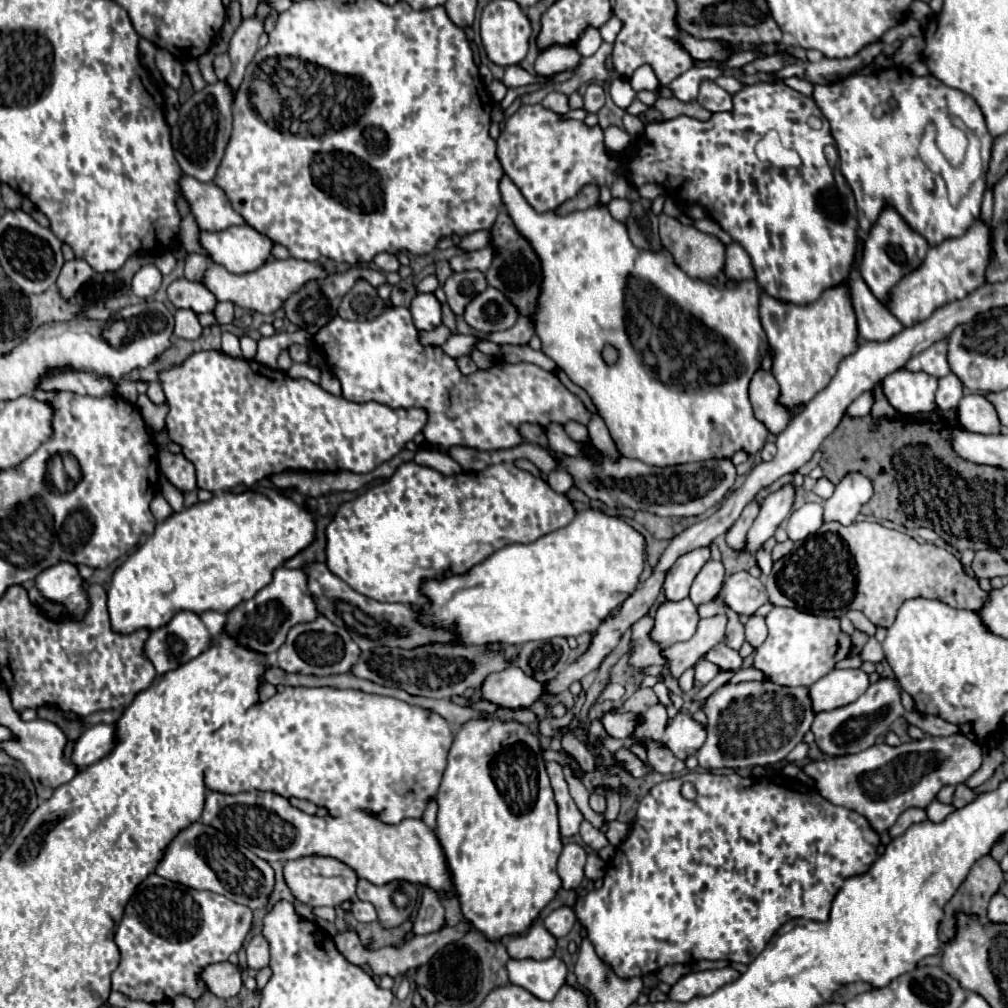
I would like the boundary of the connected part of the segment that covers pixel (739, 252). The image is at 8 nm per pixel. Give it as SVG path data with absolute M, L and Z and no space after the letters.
M731 243L731 245L725 247L725 267L723 267L723 271L731 281L755 279L755 271L753 271L753 265L749 261L749 255L737 243Z

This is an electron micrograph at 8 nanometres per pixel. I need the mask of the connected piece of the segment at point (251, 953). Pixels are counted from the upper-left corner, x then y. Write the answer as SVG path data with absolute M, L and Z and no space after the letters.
M255 935L247 945L247 967L261 969L269 963L269 947L261 935Z

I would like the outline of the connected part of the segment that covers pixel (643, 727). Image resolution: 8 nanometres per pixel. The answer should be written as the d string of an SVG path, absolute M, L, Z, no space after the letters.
M657 703L647 713L643 713L643 723L637 727L635 737L651 737L667 745L679 759L687 759L697 753L705 743L705 725L697 723L693 717L679 713L675 719L667 719L665 705Z

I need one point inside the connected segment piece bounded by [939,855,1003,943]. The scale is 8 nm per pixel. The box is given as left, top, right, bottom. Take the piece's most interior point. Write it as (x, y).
(984, 879)

